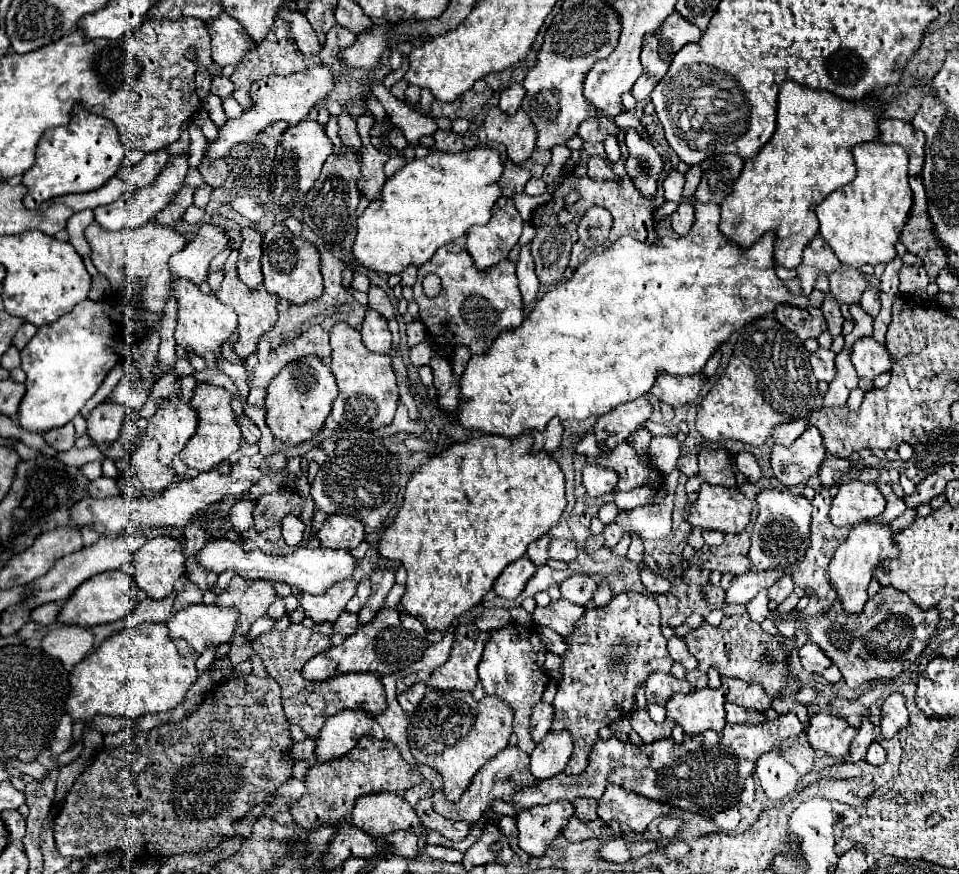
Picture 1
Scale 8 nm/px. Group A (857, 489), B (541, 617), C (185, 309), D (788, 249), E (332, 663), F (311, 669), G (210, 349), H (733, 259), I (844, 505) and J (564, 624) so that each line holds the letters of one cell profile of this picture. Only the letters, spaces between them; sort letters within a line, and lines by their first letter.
A I
B J
C G
D
E F
H

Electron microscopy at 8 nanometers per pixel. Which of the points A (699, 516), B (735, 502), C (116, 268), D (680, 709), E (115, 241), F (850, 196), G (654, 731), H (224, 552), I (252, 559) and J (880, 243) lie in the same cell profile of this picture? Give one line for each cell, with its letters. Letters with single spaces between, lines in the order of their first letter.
A B
C E
D
F J
G
H I

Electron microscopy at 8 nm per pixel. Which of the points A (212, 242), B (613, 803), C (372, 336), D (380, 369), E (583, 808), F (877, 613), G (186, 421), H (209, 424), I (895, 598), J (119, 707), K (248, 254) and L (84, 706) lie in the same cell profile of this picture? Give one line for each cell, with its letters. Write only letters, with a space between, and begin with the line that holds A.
A
B
C
D
E
F I
G
H
J L
K

